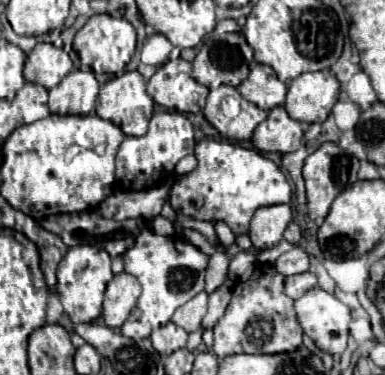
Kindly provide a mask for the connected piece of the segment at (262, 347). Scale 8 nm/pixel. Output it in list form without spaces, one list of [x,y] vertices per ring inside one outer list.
[[[258,264],[254,274],[236,288],[236,294],[232,296],[226,314],[214,326],[214,354],[218,358],[230,354],[282,354],[294,352],[298,348],[302,348],[302,328],[296,320],[292,298],[284,294],[284,276],[276,272],[272,264]]]

